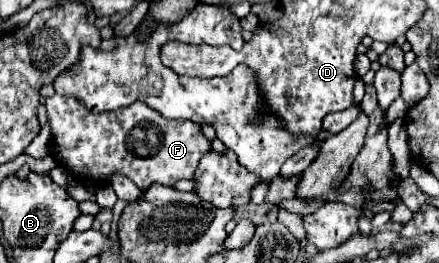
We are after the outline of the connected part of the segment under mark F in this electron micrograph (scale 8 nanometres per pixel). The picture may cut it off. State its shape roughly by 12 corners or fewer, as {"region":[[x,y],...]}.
{"region":[[45,101],[51,155],[83,181],[191,179],[197,123],[141,101],[95,115]]}

